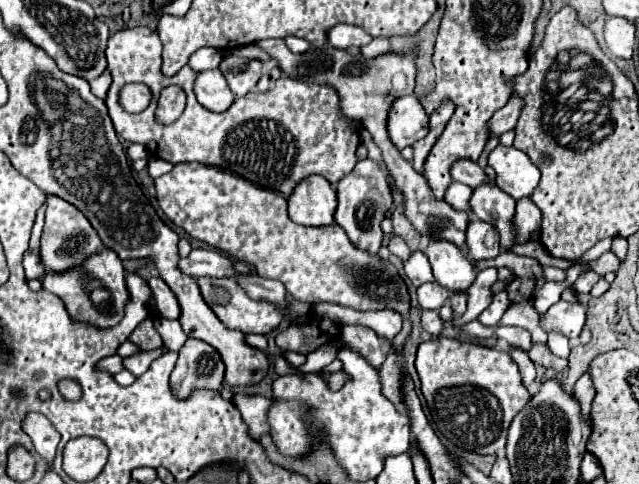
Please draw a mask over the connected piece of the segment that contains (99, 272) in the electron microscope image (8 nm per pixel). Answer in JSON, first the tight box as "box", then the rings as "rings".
{"box":[42,246,128,328],"rings":[[[106,246],[100,252],[88,256],[76,268],[68,268],[64,272],[48,272],[42,278],[42,288],[60,296],[66,302],[66,308],[74,320],[84,320],[100,328],[118,324],[124,310],[124,300],[128,300],[128,292],[124,288],[122,260],[112,248]]]}

